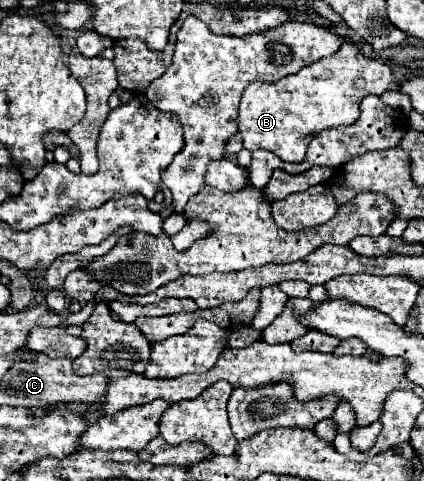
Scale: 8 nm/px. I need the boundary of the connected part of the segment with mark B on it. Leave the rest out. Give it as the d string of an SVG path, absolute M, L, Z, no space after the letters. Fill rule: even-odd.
M343 42L333 56L313 62L293 76L279 82L251 82L251 86L243 92L239 106L238 131L243 147L251 152L271 150L283 162L303 162L307 146L315 134L327 128L353 124L359 118L359 102L367 94L381 96L383 92L397 88L399 86L389 62L381 58L367 58L355 44Z

